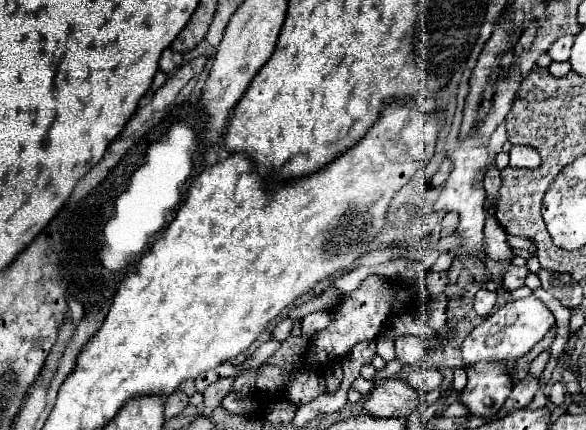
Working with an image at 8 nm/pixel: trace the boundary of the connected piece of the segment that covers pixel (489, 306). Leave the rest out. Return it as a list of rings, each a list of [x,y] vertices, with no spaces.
[[[478,289],[476,297],[474,297],[474,311],[476,311],[478,315],[486,317],[486,315],[492,313],[494,305],[496,305],[496,293],[492,293],[492,291],[488,291],[488,289]]]

